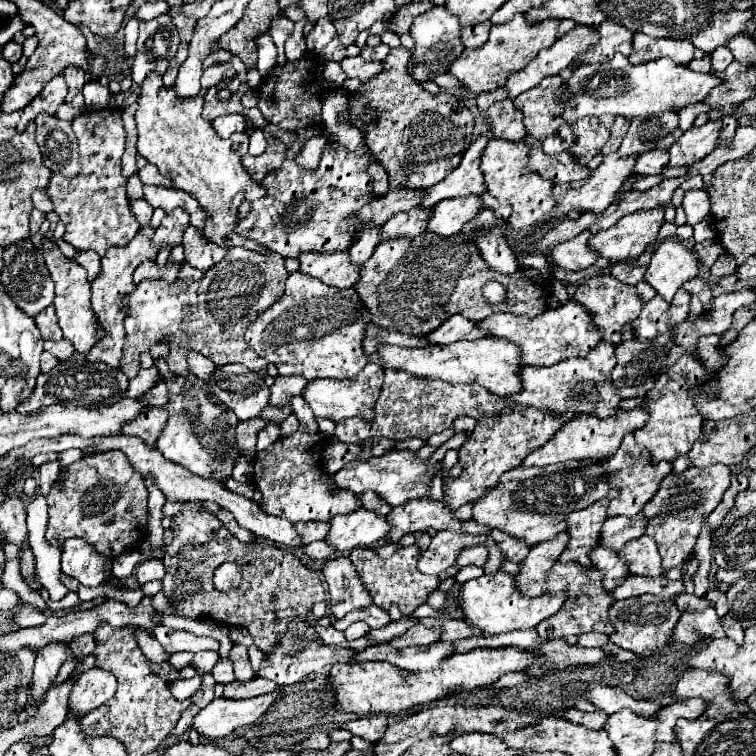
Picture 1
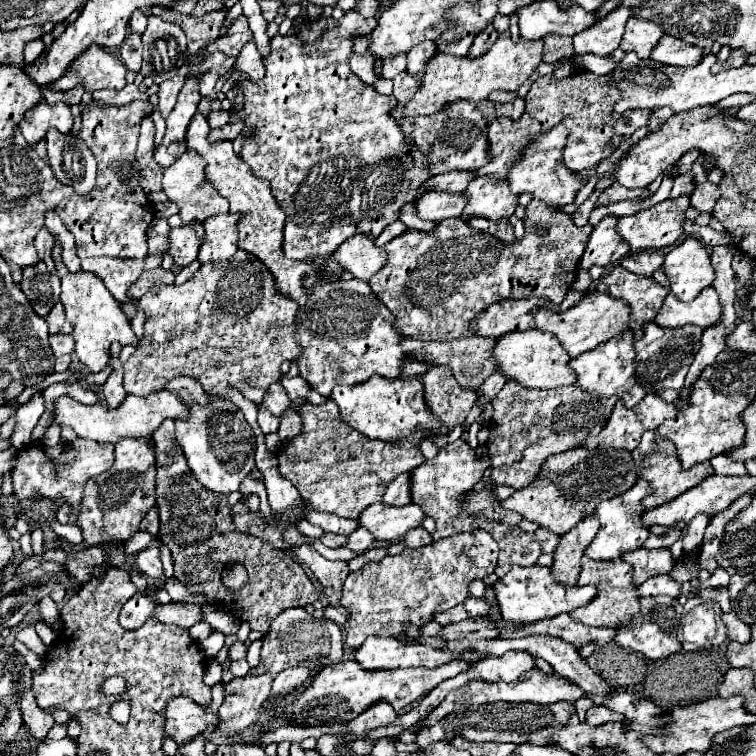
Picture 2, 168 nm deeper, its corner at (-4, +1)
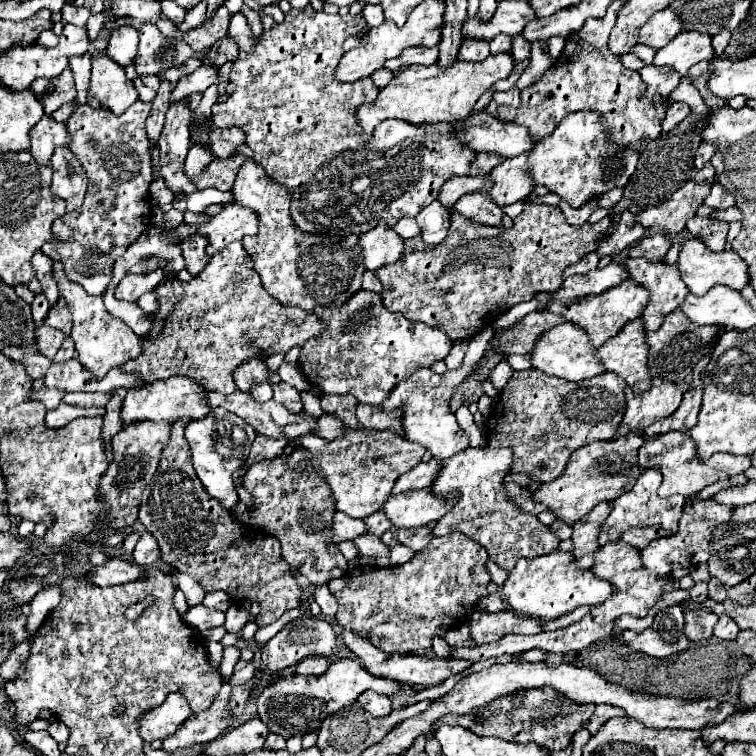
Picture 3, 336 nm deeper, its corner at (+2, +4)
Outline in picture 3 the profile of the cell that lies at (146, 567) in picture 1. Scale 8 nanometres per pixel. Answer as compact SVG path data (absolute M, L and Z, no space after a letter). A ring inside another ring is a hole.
M144 532L132 552L134 556L134 562L142 568L150 568L154 566L158 560L160 560L160 548L158 548L158 542L156 538L150 534L150 532Z

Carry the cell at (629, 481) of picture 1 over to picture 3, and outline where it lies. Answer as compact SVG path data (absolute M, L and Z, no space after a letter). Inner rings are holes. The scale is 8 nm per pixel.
M668 432L668 434L654 438L654 440L648 440L640 448L638 458L640 458L642 468L658 468L662 472L664 480L662 480L662 486L658 490L658 494L662 498L672 496L672 494L682 494L688 498L692 494L698 494L700 490L704 490L708 484L714 484L722 476L742 474L752 466L750 456L734 456L734 454L714 454L708 462L702 462L696 454L694 440L684 432Z

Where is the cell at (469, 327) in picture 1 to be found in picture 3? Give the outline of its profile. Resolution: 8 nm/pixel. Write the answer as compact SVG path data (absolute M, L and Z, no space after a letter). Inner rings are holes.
M610 262L604 268L596 268L586 275L568 277L562 284L562 288L554 294L538 294L540 310L546 308L550 300L562 300L562 302L574 302L586 294L602 294L606 288L612 288L628 278L628 268L624 262Z

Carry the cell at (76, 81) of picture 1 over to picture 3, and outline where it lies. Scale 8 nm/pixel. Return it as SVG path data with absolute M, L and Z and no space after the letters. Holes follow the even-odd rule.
M66 68L66 72L62 72L62 76L54 80L44 80L44 78L34 80L34 84L30 86L30 92L44 106L44 112L50 116L62 104L76 100L76 86L72 78L72 70Z

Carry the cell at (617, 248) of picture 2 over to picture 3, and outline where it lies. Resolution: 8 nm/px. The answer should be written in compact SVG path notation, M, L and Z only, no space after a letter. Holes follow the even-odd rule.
M622 212L622 218L616 230L598 242L596 254L598 256L616 256L622 250L626 250L628 246L634 246L642 238L644 238L644 228L642 224L636 222L636 216L632 212Z

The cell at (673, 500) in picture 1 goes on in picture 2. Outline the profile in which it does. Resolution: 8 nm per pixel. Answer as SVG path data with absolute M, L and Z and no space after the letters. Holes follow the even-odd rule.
M670 527L662 535L651 534L645 541L643 547L647 549L670 549L680 537L682 537L682 529L680 527Z

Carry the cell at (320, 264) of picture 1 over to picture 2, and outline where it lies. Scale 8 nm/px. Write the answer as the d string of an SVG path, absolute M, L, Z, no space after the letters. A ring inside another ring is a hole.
M354 235L352 239L346 239L340 247L336 247L336 251L328 259L340 263L352 277L368 281L384 265L384 249L376 247L374 239L368 239L366 235Z

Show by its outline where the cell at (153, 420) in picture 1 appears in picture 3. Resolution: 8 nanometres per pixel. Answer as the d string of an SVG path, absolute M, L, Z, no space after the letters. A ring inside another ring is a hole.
M182 418L172 424L170 444L162 452L158 472L150 482L150 492L144 492L138 520L156 536L162 560L178 572L194 576L206 592L224 590L232 600L260 602L262 610L256 616L256 624L268 626L284 612L298 608L302 590L298 588L290 566L280 556L280 542L254 528L250 528L248 534L248 530L202 488L202 482L192 468L190 448L184 438L188 422L190 418ZM256 554L264 554L266 560L250 560Z

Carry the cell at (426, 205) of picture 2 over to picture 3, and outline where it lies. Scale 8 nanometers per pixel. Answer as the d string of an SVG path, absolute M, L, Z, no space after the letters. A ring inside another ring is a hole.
M452 176L442 186L440 204L446 208L452 208L458 198L470 192L488 192L494 186L490 176Z

